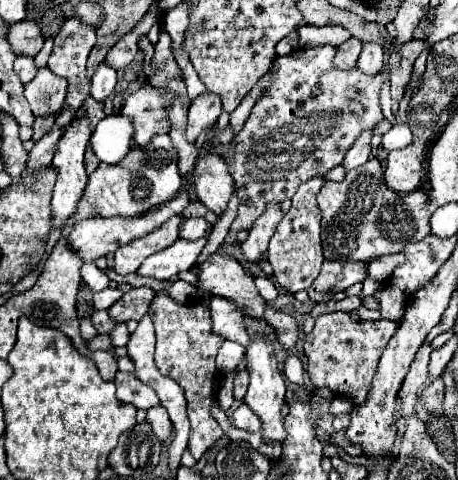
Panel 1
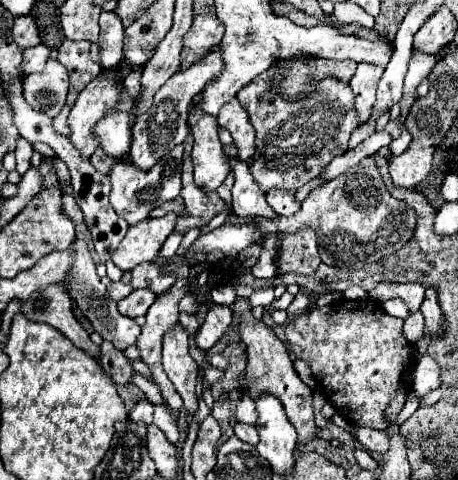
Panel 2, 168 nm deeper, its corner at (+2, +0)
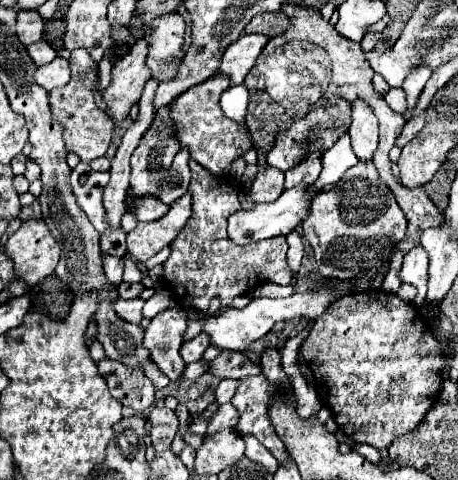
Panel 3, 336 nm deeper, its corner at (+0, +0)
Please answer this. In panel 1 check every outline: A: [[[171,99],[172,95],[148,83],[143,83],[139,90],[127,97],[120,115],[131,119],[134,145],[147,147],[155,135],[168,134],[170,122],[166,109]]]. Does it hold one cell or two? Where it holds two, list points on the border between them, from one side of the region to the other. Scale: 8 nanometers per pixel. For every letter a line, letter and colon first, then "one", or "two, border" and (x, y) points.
A: one

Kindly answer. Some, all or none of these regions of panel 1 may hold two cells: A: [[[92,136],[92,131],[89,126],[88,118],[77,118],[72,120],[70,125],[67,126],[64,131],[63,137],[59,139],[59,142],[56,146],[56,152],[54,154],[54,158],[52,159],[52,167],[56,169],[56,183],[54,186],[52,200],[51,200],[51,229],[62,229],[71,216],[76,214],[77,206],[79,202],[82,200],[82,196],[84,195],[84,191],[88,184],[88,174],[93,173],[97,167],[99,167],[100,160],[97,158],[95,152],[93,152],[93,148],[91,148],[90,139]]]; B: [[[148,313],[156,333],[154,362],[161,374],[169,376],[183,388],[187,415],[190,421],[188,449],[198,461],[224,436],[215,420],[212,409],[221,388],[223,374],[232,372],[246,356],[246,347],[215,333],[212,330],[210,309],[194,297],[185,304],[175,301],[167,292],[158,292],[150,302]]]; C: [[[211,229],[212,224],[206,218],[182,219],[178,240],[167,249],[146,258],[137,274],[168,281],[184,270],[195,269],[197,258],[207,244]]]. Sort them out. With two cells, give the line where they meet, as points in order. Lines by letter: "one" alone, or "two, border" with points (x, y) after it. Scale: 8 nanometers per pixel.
A: two, border (88, 143), (83, 155), (83, 165), (87, 175)
B: two, border (225, 338), (215, 356), (215, 364), (222, 375)
C: two, border (179, 237), (190, 240), (206, 237)

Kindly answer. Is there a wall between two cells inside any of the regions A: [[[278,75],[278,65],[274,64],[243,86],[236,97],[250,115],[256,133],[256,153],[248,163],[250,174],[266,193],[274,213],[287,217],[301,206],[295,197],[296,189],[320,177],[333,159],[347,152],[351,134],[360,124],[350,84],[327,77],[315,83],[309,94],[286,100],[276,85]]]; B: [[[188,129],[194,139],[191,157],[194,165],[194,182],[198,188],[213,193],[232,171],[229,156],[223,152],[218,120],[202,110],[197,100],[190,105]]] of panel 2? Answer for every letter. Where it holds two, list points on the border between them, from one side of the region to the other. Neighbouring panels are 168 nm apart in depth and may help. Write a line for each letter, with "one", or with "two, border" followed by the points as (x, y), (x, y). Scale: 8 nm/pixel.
A: two, border (295, 189), (272, 187), (265, 192)
B: one

